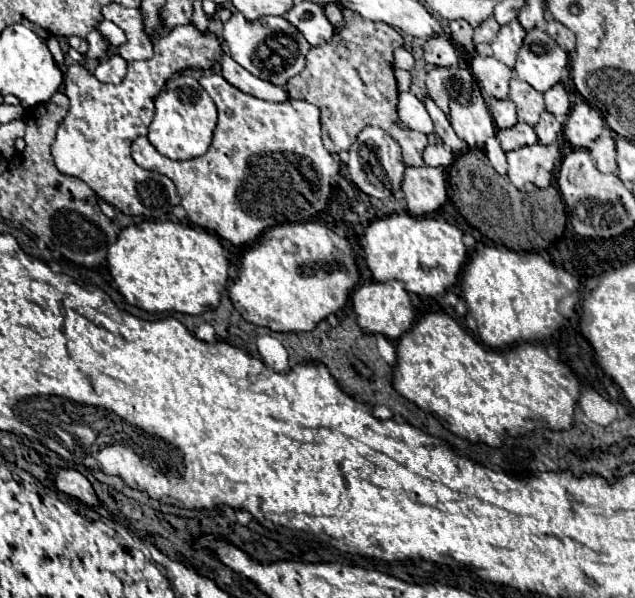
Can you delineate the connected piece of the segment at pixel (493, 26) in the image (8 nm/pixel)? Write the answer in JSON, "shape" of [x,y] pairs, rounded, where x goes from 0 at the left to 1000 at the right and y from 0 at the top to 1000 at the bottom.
{"shape":[[[778,28],[765,32],[750,52],[746,52],[746,75],[756,75],[756,72],[775,72],[775,65],[781,62],[787,42],[781,38]]]}

